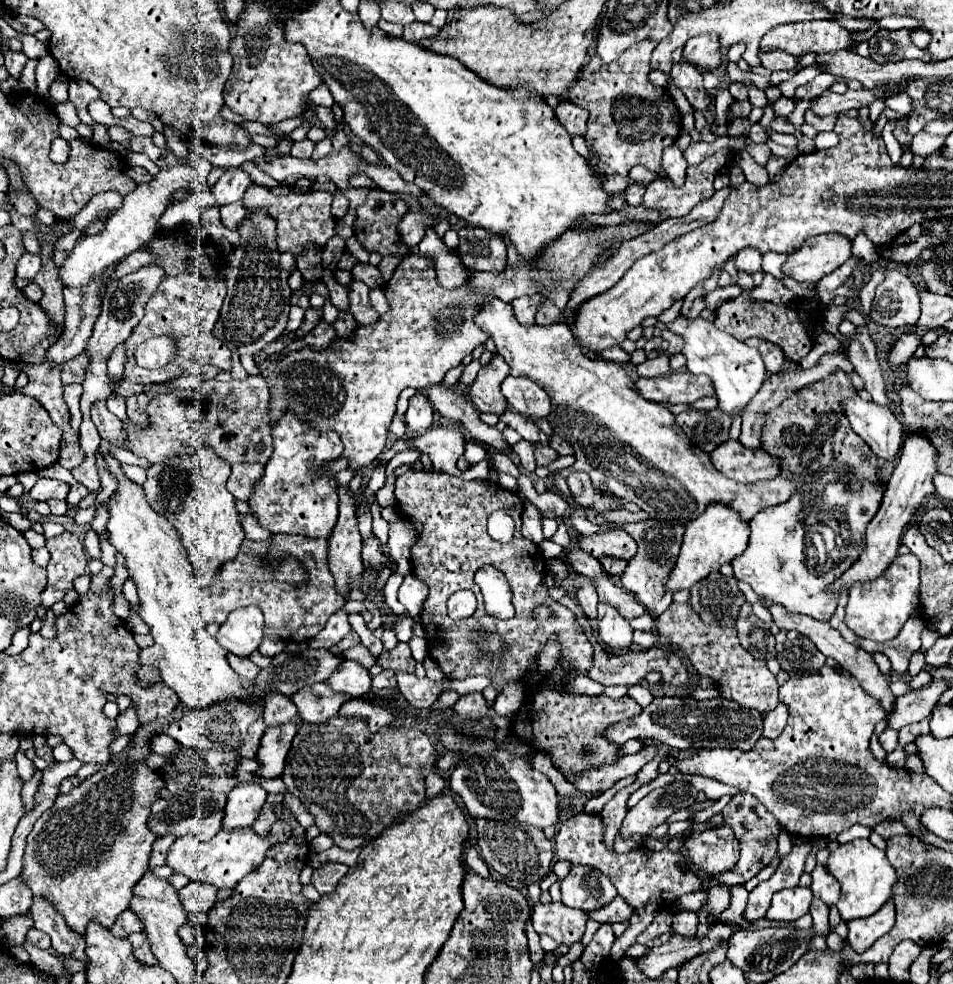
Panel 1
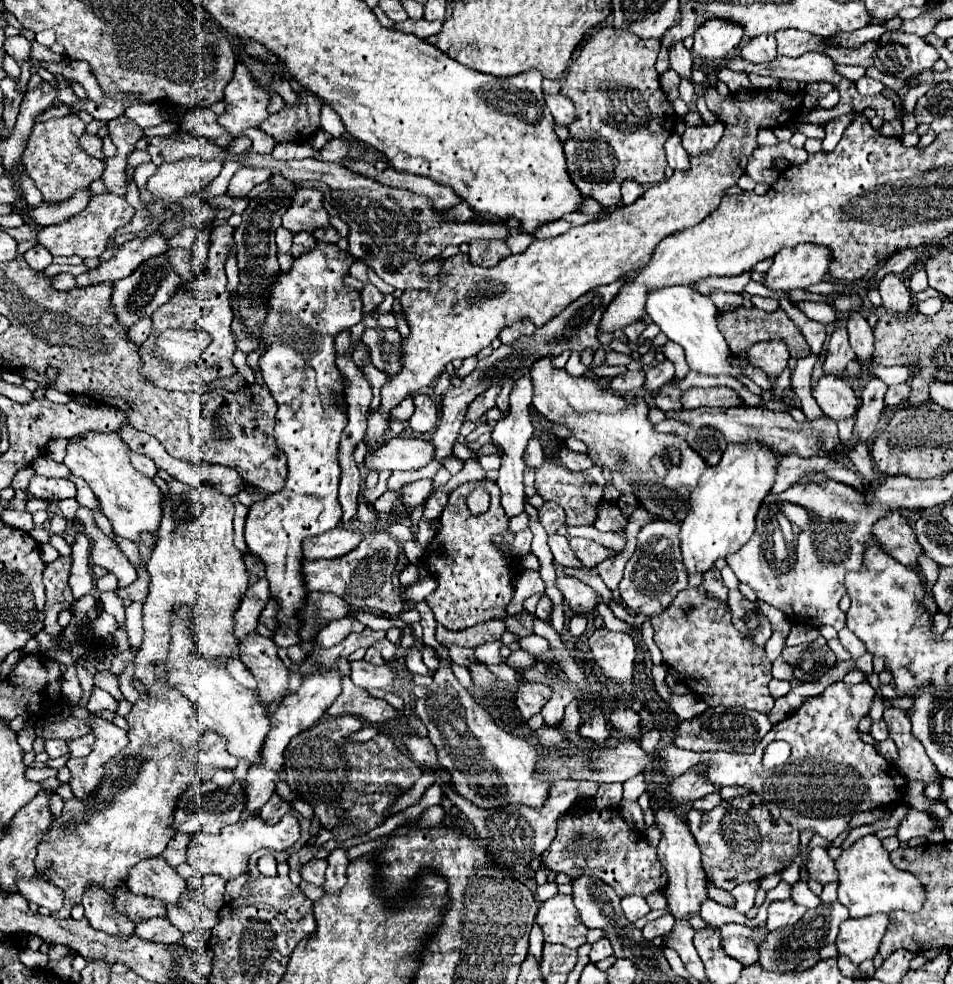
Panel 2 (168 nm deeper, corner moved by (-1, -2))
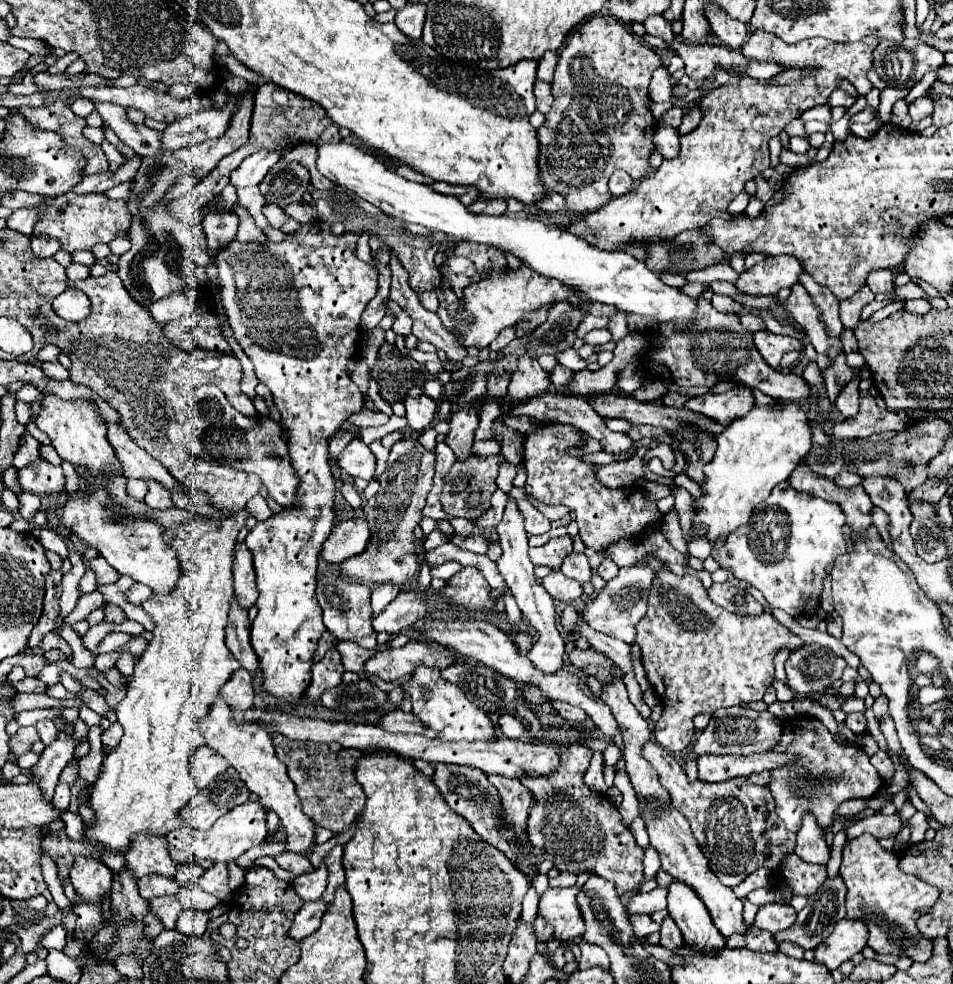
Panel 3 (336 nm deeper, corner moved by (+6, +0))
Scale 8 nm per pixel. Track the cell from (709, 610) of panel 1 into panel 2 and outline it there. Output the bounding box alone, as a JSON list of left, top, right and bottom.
[702,568,728,602]

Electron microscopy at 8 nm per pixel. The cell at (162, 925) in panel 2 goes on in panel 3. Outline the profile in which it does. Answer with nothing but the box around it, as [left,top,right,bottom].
[149,896,181,930]

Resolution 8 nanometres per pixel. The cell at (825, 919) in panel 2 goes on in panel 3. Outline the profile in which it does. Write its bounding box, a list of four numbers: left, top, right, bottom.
[773,876,845,950]

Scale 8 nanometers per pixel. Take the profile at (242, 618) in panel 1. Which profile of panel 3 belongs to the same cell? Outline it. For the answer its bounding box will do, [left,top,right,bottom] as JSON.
[233,544,259,610]

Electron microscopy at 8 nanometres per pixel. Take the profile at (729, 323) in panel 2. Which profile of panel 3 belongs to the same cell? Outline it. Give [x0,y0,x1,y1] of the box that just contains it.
[741,314,765,332]

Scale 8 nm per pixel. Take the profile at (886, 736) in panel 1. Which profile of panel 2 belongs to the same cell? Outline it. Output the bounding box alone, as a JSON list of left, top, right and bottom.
[870,720,888,742]

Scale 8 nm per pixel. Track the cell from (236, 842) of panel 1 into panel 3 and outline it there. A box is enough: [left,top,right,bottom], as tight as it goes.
[191,802,267,862]

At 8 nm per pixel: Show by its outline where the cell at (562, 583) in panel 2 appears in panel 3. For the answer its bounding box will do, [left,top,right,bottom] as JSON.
[543,570,583,604]

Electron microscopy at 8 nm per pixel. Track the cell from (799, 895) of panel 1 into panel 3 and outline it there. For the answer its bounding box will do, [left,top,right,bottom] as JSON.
[755,902,797,934]

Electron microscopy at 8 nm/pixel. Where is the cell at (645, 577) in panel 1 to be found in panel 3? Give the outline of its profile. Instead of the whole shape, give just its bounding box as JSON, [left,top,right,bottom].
[583,554,669,644]

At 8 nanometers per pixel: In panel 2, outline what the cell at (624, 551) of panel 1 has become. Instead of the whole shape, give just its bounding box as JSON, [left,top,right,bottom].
[570,538,614,568]

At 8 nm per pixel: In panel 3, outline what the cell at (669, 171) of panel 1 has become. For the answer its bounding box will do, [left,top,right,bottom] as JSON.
[655,124,679,160]

